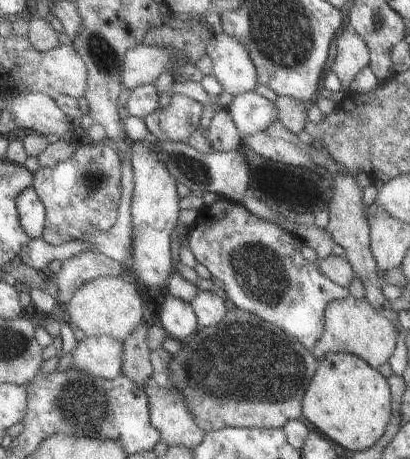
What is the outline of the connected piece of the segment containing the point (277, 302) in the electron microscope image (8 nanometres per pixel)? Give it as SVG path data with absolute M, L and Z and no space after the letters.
M219 197L212 205L201 208L198 218L185 234L195 262L202 264L216 281L220 281L227 298L236 308L269 322L310 350L323 329L323 310L333 300L345 299L349 295L348 289L324 278L314 264L300 255L304 245L300 237L255 217L240 203Z

